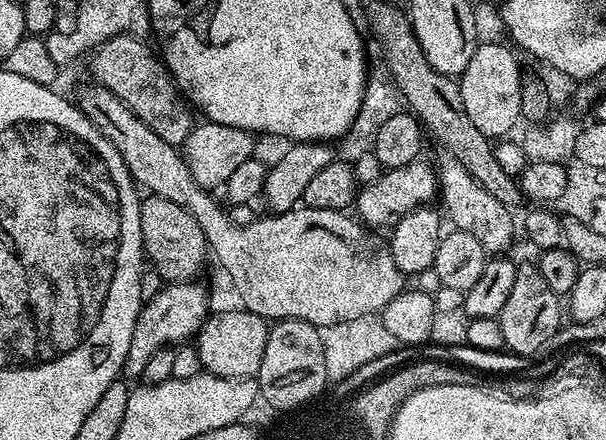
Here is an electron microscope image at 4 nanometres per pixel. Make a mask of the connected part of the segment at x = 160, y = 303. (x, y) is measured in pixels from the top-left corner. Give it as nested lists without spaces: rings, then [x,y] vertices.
[[[200,282],[169,283],[161,287],[159,294],[141,307],[140,317],[134,326],[134,338],[130,338],[124,372],[137,378],[143,377],[146,362],[150,362],[150,358],[159,348],[177,346],[183,340],[191,341],[209,315],[208,292]]]

